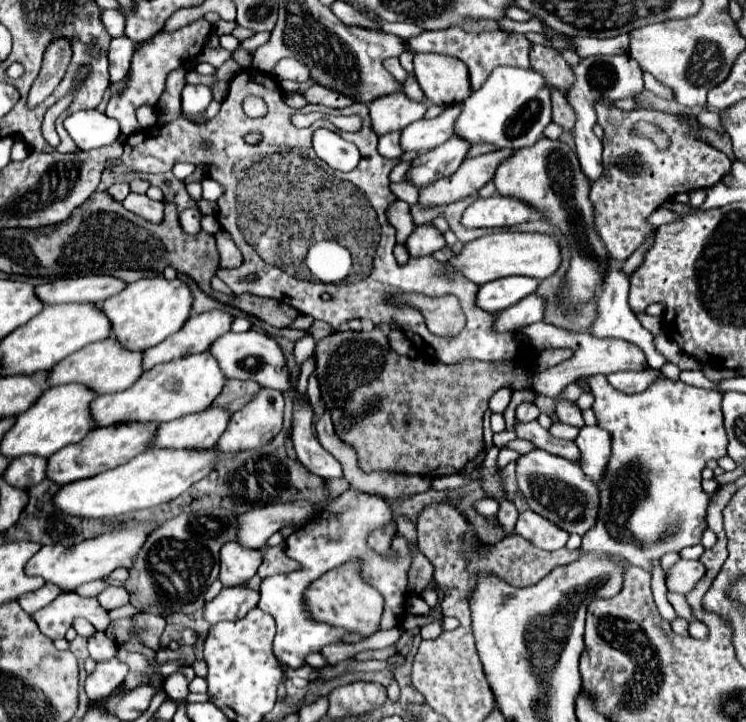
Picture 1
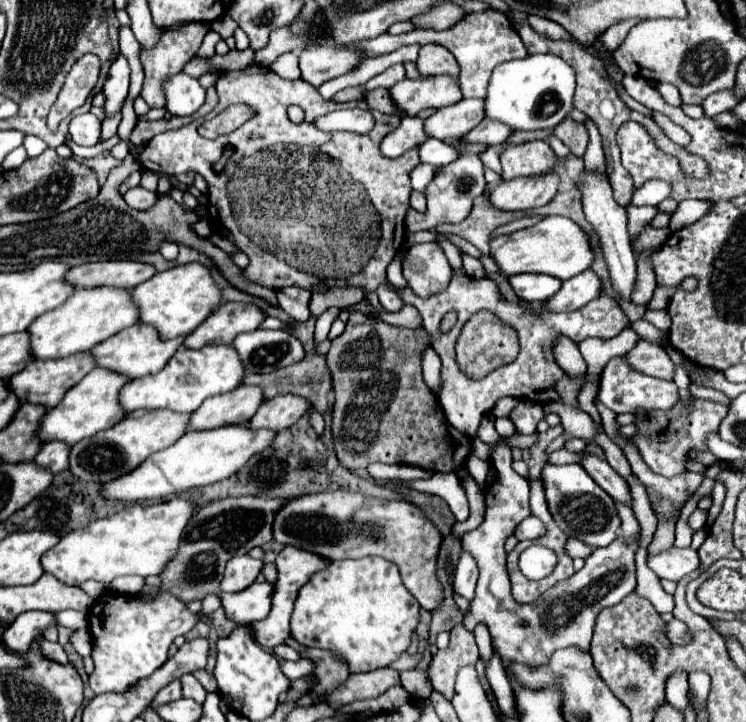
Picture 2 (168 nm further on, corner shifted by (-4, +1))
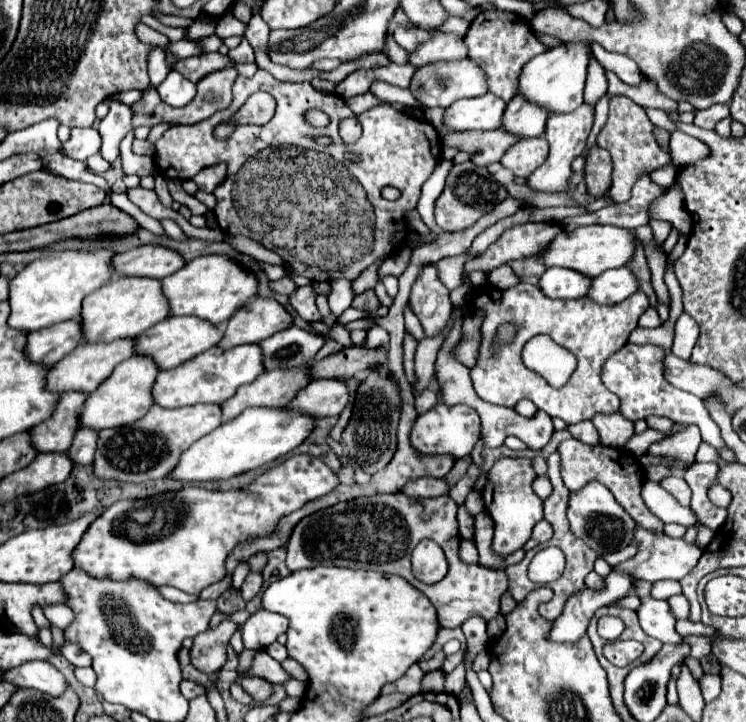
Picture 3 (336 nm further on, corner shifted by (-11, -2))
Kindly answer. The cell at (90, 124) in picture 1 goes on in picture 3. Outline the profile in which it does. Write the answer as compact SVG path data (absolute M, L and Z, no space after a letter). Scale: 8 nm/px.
M74 128L70 140L62 142L64 156L80 162L86 162L86 158L96 154L98 150L100 150L100 134L94 128Z

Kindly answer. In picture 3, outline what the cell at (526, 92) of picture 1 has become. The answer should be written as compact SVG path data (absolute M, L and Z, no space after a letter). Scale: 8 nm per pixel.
M566 42L564 46L556 46L556 50L546 50L524 66L518 80L518 94L522 94L530 102L546 106L550 112L576 110L584 102L582 94L590 56L590 42Z

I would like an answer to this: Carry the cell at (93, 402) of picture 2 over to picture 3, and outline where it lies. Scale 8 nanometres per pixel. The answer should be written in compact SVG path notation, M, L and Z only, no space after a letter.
M146 354L132 356L120 362L120 366L116 366L116 370L112 372L112 378L102 382L96 392L88 394L86 404L80 410L80 424L86 428L102 430L102 428L116 428L116 426L126 426L136 422L154 404L152 386L156 382L158 372L160 368L156 368L156 362L152 362L152 358L148 358Z

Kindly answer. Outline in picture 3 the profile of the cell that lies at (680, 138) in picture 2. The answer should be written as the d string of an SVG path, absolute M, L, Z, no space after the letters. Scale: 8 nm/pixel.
M672 132L670 134L670 152L672 152L674 166L678 170L682 170L686 164L698 162L698 158L704 158L710 152L704 142L700 142L694 136L688 136L688 134L686 134L686 144L672 144L672 142L680 142L680 134L682 132Z

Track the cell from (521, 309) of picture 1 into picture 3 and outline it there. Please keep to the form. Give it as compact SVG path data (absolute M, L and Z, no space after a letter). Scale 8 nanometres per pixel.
M630 268L606 270L592 280L588 296L598 304L618 304L620 300L638 292L638 276Z

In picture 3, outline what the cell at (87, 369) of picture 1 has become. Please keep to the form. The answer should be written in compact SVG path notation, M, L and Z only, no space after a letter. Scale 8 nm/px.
M168 316L166 320L158 322L156 326L152 326L150 330L146 330L136 338L136 354L148 354L156 360L160 370L170 370L202 354L204 350L216 346L220 340L222 340L222 328L212 326L210 322L192 316Z

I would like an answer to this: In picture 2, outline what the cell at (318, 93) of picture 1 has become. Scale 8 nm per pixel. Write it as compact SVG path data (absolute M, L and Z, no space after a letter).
M379 87L377 91L365 91L365 103L369 109L377 109L381 113L397 113L391 97L389 97L389 91Z

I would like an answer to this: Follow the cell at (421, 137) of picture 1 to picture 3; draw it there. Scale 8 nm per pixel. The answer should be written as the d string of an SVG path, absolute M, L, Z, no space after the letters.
M494 94L454 102L446 110L444 122L454 130L496 130L500 128L506 102Z

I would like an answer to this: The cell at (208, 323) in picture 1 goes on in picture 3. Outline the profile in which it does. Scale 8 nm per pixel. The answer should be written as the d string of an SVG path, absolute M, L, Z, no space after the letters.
M252 298L246 306L242 306L234 318L224 326L224 338L220 340L220 348L234 348L242 344L262 342L272 334L292 326L292 314L274 298Z

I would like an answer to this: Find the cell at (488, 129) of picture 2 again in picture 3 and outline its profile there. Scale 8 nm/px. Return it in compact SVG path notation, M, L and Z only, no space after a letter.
M518 94L508 102L502 128L522 138L534 138L544 132L546 120L548 110L540 110L540 106L532 106L532 102L524 102L524 98Z

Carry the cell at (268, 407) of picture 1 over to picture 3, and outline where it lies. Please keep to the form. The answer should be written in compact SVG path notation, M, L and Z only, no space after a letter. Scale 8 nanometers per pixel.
M314 380L290 402L290 410L308 412L314 418L338 416L350 400L350 392L344 380Z

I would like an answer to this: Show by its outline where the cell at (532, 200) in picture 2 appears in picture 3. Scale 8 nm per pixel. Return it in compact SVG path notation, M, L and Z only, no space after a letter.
M582 104L580 110L572 110L572 114L550 114L548 122L546 122L546 140L550 144L550 156L544 162L544 166L540 166L530 178L528 178L528 186L540 192L564 192L568 186L568 178L572 176L570 164L576 156L582 154L582 150L586 148L586 138L590 134L594 122L594 106Z

